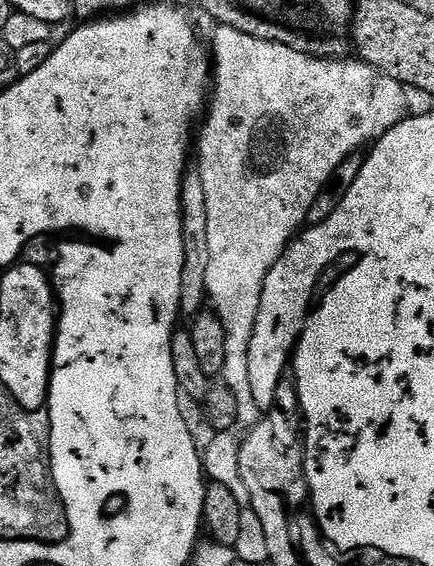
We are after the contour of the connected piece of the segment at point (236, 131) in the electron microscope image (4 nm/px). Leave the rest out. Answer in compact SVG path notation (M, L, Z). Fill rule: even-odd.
M220 25L217 30L212 45L210 41L210 100L202 121L204 130L200 133L198 162L209 220L210 264L206 271L206 291L208 301L216 304L214 312L225 328L226 361L222 381L234 391L234 399L238 399L237 426L251 427L257 425L262 416L250 387L250 339L254 339L254 323L262 303L266 275L274 263L278 263L289 241L301 232L310 207L314 207L314 199L318 199L336 168L364 144L375 142L404 120L409 112L408 97L404 94L407 93L405 86L359 59L311 57L282 43L246 35L234 27Z

